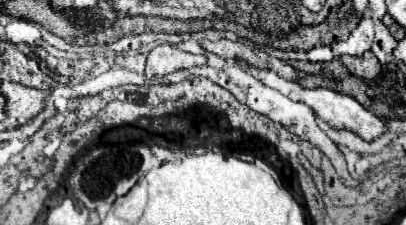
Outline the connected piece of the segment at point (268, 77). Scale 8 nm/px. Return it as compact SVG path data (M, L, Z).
M236 59L236 63L238 63L238 67L242 67L246 73L254 75L256 79L260 79L264 85L268 85L268 87L272 87L272 89L284 93L286 97L290 97L290 99L294 99L294 101L302 101L302 103L306 103L308 107L312 107L314 113L316 113L318 117L322 117L332 129L350 129L350 131L358 133L362 139L366 139L366 141L376 139L376 137L382 135L384 129L386 129L386 127L384 127L384 121L382 121L380 117L376 117L374 113L370 113L368 109L364 109L364 107L362 107L354 97L350 97L350 95L342 95L342 93L336 93L336 91L332 91L332 89L322 89L322 87L320 87L320 89L306 89L306 87L302 87L302 85L294 83L294 81L286 81L286 79L278 77L278 73L274 73L274 71L270 71L270 69L252 67L252 65L248 65L248 63L242 61L242 59Z

